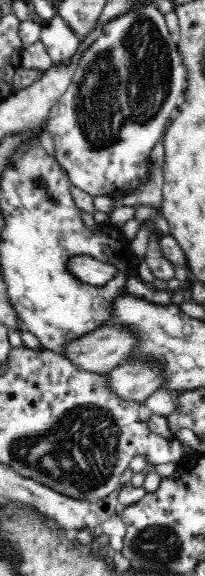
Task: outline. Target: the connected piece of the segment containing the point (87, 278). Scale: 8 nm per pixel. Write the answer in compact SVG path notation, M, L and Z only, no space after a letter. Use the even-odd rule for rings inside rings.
M79 255L68 260L68 270L87 284L101 286L119 272L119 266L101 262L89 255Z

